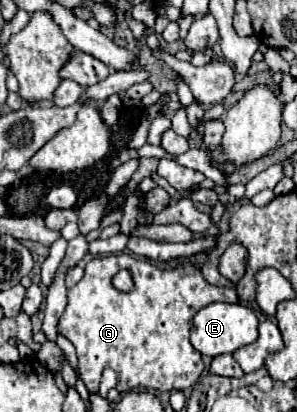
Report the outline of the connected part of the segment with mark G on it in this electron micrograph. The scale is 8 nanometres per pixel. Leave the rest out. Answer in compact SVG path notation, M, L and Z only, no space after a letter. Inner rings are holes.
M126 253L110 255L110 257L94 257L84 267L84 277L78 285L68 289L68 303L62 313L58 330L75 346L78 358L78 368L82 373L84 385L91 393L97 393L100 384L100 373L104 367L112 367L118 375L118 391L128 393L134 387L146 387L156 391L184 391L190 389L204 371L204 363L200 353L190 343L190 325L192 317L198 309L224 301L224 303L238 303L234 289L222 289L210 285L202 273L192 267L188 261L178 263L176 267L164 267L158 263L150 263L148 259L132 257ZM122 269L130 269L134 275L134 291L122 293L112 287L112 277Z

